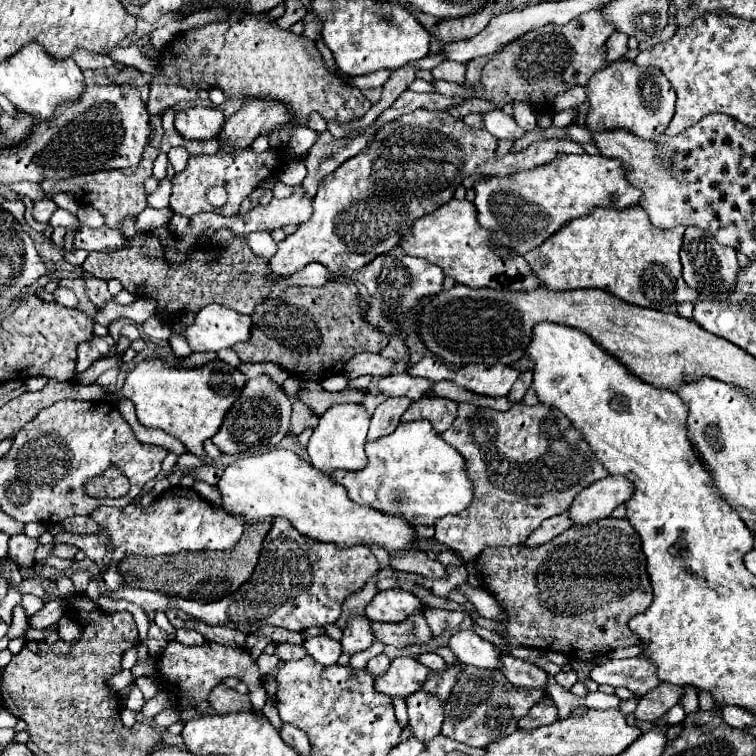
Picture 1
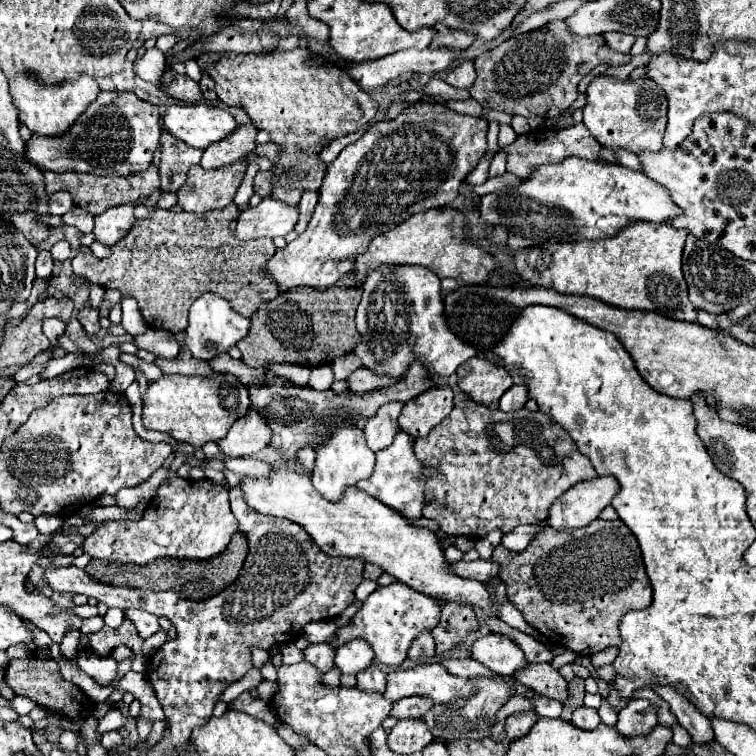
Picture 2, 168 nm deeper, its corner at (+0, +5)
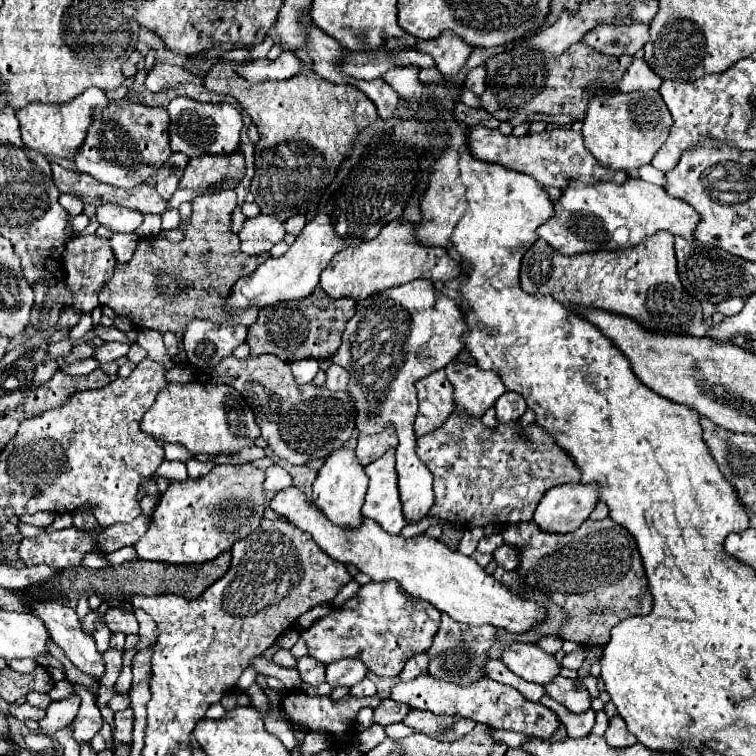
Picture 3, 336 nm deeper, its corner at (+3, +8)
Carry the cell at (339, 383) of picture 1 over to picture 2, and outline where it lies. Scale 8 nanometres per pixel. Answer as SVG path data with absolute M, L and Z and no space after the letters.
M328 364L318 366L318 368L310 368L308 386L316 388L316 390L328 390L332 382L334 382L334 374L332 374L332 368Z

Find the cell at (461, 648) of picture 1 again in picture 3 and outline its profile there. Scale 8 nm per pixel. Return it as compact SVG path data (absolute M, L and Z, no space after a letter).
M511 643L507 649L503 649L501 661L525 681L529 679L539 685L549 683L555 675L559 675L559 669L561 669L555 663L553 655L529 643Z

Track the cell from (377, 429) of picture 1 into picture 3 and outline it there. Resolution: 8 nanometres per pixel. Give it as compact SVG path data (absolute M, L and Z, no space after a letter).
M385 427L377 435L359 435L355 453L357 453L357 459L361 465L369 465L375 459L379 459L389 447L395 447L395 445L397 445L395 429Z

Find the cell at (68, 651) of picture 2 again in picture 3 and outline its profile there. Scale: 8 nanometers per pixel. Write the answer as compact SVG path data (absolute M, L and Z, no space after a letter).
M73 683L73 693L77 697L81 697L81 709L79 715L73 721L73 737L77 743L87 743L93 739L95 733L101 731L103 727L103 717L95 705L93 695L89 693L89 689L81 683Z

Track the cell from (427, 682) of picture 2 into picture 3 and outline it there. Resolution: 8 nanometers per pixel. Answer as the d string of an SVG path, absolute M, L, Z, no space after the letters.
M425 671L425 675L419 675L417 679L399 681L397 685L393 685L391 699L399 701L399 703L407 703L413 709L429 709L433 713L461 715L461 717L469 717L477 723L487 723L495 729L517 731L517 733L523 733L529 737L535 735L539 739L549 739L559 725L559 719L551 709L547 709L541 703L527 701L517 689L513 689L509 685L501 685L487 677L461 687L461 685L449 683L445 679L437 679Z

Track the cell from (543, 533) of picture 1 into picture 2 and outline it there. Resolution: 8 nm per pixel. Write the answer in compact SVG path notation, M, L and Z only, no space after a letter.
M542 522L540 526L516 526L514 530L510 530L510 532L506 532L504 536L502 536L502 546L504 548L508 548L508 550L512 550L512 552L520 552L520 550L524 550L526 546L528 546L528 542L532 540L532 536L540 530L540 528L544 528L544 526L548 526L546 522Z

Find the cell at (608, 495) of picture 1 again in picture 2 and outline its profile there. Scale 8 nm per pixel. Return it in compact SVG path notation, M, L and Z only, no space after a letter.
M598 476L574 484L548 510L548 526L556 530L584 528L600 516L618 492L618 482L612 476Z

